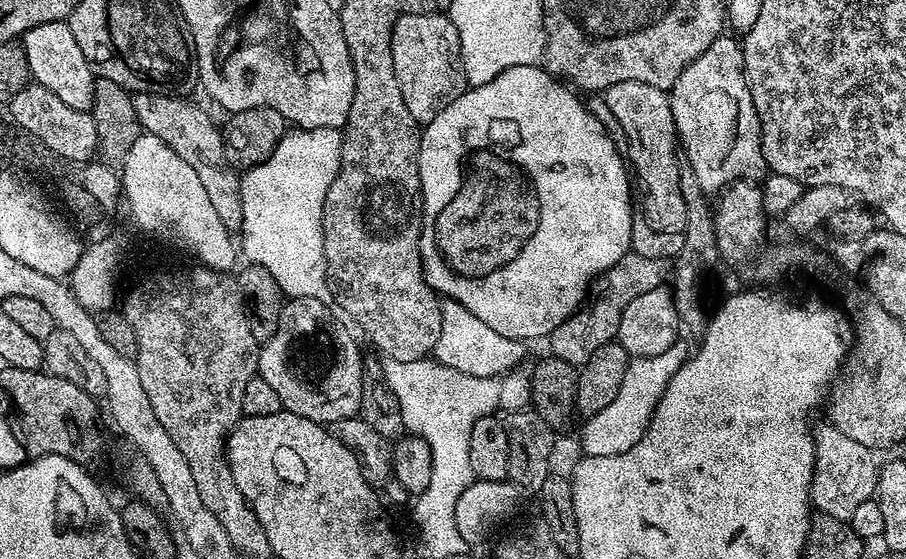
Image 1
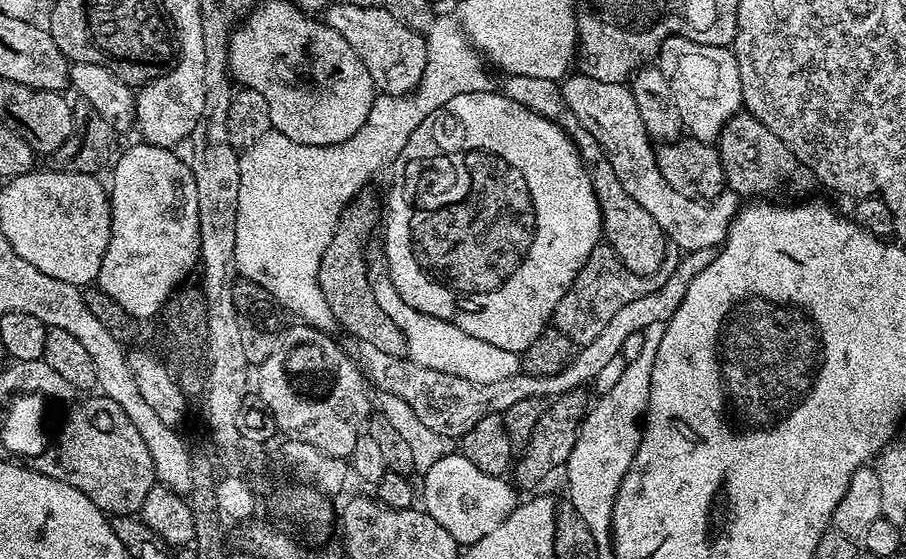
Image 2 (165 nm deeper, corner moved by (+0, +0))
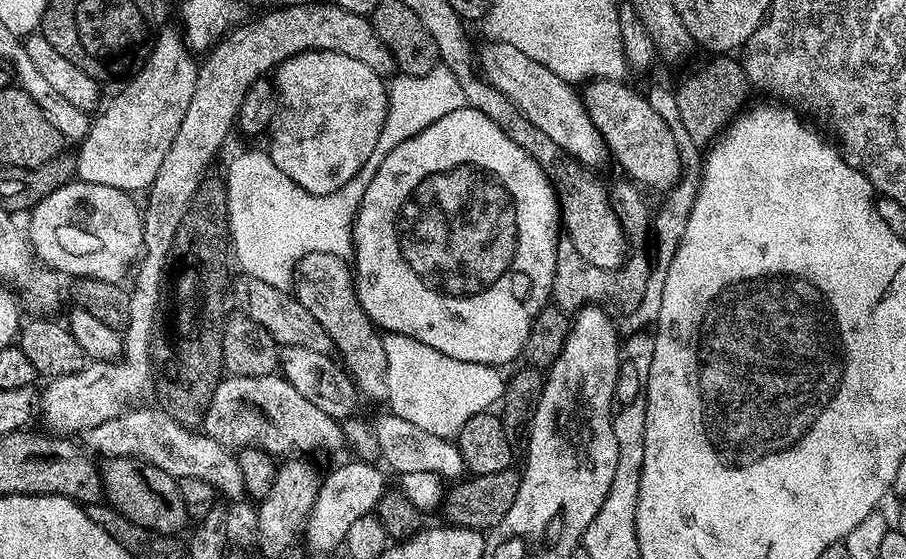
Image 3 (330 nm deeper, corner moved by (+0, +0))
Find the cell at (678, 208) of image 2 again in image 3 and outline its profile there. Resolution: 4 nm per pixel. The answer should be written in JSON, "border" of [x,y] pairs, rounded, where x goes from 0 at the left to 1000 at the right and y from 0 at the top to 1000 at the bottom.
{"border":[[[538,75],[528,86],[528,127],[539,148],[554,161],[565,182],[567,182],[598,240],[603,240],[616,261],[620,261],[624,272],[636,281],[646,297],[659,297],[658,293],[672,292],[673,274],[664,240],[656,225],[656,218],[649,209],[649,191],[645,188],[643,170],[639,163],[635,165],[632,152],[620,141],[611,125],[604,122],[598,111],[589,111],[589,104],[581,104],[576,89],[572,89],[562,79],[551,75]]]}

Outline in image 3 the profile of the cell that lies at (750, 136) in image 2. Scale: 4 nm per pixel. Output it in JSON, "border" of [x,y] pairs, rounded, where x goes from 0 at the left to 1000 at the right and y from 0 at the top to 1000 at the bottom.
{"border":[[[790,97],[781,106],[786,107],[779,109],[774,122],[766,123],[760,136],[753,138],[751,152],[745,152],[744,157],[748,204],[753,204],[753,218],[769,261],[789,252],[797,231],[808,220],[813,202],[822,191],[821,177],[826,172],[826,157],[828,159],[828,145],[816,106],[804,97]]]}

